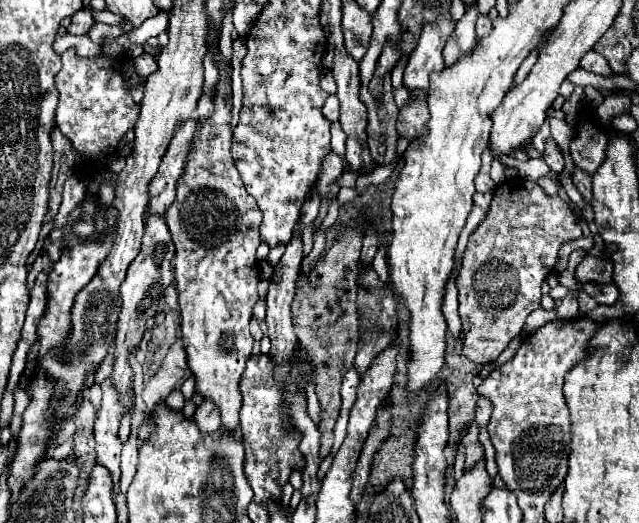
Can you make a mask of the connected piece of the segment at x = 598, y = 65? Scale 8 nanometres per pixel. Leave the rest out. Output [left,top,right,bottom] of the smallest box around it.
[579,52,611,76]

